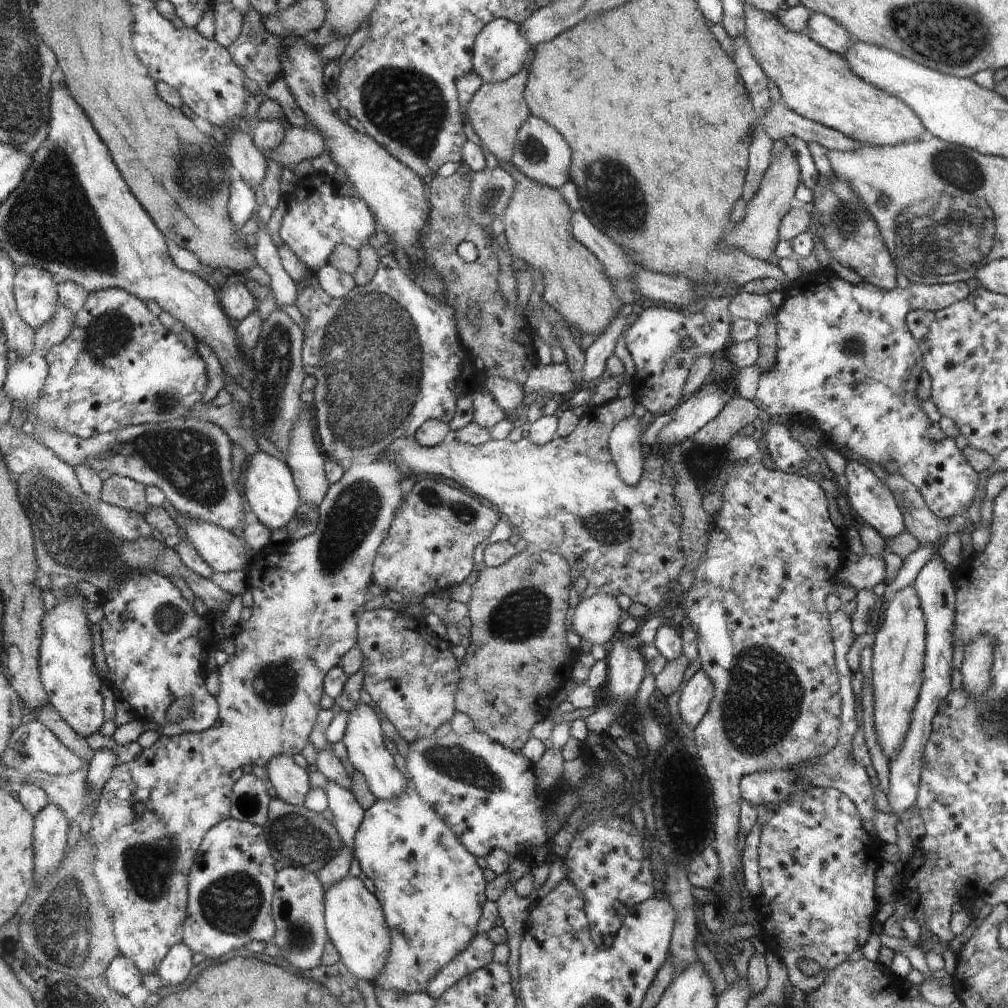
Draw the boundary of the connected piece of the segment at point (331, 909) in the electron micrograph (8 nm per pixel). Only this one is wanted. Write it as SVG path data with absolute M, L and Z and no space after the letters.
M348 875L325 890L325 926L329 940L350 974L366 982L374 982L388 960L392 938L381 901L364 888L358 877Z

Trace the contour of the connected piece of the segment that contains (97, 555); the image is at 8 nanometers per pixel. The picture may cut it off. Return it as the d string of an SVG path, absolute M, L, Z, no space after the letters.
M23 474L18 480L18 488L22 497L22 504L26 507L37 541L37 553L42 572L50 576L70 576L74 582L89 582L101 588L105 593L112 588L120 588L123 582L131 581L137 572L158 572L162 576L183 578L190 586L195 596L201 598L210 608L210 615L216 615L224 606L234 600L234 593L224 590L222 586L212 579L204 578L200 573L194 572L186 566L178 550L159 541L154 536L141 537L138 540L124 540L114 534L98 514L92 512L90 504L84 504L80 498L70 494L58 480L48 474Z

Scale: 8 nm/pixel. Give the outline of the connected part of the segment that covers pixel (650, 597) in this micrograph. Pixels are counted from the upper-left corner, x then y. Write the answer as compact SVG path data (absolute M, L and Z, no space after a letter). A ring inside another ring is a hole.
M628 393L602 406L588 407L580 412L578 426L568 436L548 440L546 444L534 444L524 435L518 442L492 438L480 446L472 446L458 442L455 432L449 431L445 440L433 447L420 446L415 436L399 438L398 442L393 442L382 455L394 460L402 474L410 474L410 477L430 474L448 478L468 488L472 494L478 494L482 500L490 502L490 505L494 505L495 509L503 514L512 531L526 540L528 553L551 552L565 558L572 567L575 583L572 590L577 595L576 600L570 599L572 610L585 598L598 593L610 596L623 594L629 596L632 602L654 608L658 604L650 602L662 600L664 592L672 588L670 584L678 578L684 566L684 556L680 548L682 518L674 500L676 478L666 464L662 452L653 452L648 459L643 460L644 472L636 486L622 482L613 462L609 451L610 432L618 422L632 416L636 404L637 401L630 398Z

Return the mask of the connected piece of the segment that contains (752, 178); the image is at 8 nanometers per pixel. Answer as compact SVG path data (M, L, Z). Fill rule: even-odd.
M762 128L754 130L754 140L749 148L748 170L743 186L742 197L746 203L751 202L760 188L762 177L770 166L773 146L774 141L768 138L768 134Z

